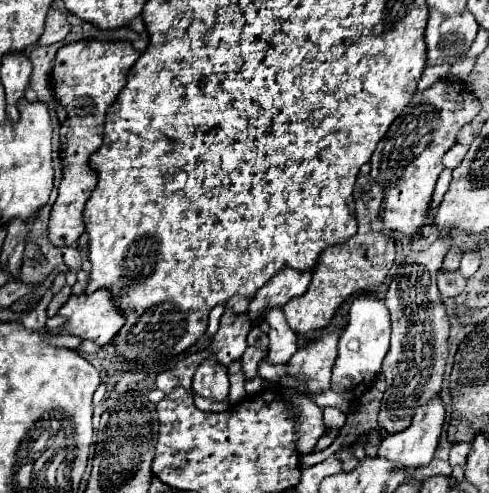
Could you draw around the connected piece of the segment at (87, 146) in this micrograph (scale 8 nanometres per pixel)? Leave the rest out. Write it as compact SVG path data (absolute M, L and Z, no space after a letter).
M81 40L71 42L59 48L55 66L53 66L53 82L55 96L67 110L69 132L63 142L63 180L59 184L57 202L51 208L49 218L49 240L55 246L71 246L85 232L83 210L97 186L97 170L89 166L89 156L103 142L103 122L107 108L115 102L117 94L127 82L127 74L131 66L137 62L139 52L131 46L131 42L101 42L101 40Z

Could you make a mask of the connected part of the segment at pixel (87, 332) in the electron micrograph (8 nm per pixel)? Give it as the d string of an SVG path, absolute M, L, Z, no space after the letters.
M107 288L89 296L71 296L59 314L69 316L61 334L79 336L83 340L89 338L97 344L109 344L125 324L123 310L115 304Z

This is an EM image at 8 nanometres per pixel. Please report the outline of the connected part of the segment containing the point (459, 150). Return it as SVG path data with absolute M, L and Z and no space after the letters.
M455 144L455 146L443 156L443 164L445 164L445 168L449 168L449 170L457 168L457 166L461 164L461 160L463 160L465 154L467 154L467 146L463 146L463 144Z

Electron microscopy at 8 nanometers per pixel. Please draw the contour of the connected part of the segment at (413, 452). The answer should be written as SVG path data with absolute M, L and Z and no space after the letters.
M433 396L427 404L419 406L413 414L413 422L407 430L399 432L399 434L391 434L387 436L385 440L381 440L379 444L379 456L391 460L391 462L397 462L397 464L403 464L411 470L419 468L419 466L427 466L433 458L433 452L437 448L437 442L439 442L439 436L443 432L443 424L445 424L445 404L443 400L437 396Z

